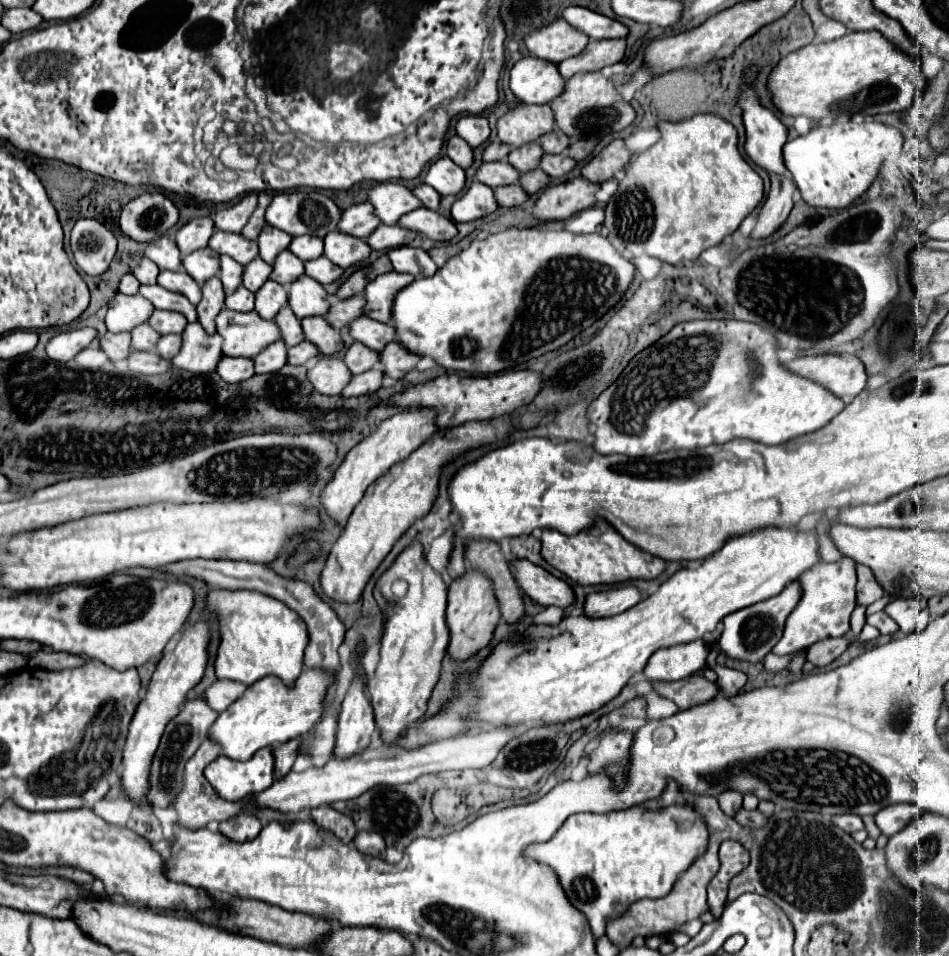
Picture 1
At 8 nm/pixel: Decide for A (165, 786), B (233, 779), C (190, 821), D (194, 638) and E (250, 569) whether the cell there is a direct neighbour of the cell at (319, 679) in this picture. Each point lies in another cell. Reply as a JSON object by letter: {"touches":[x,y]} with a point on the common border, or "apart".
{"A":{"touches":[212,725]},"B":{"touches":[248,759]},"C":{"touches":[216,744]},"D":"apart","E":{"touches":[319,669]}}

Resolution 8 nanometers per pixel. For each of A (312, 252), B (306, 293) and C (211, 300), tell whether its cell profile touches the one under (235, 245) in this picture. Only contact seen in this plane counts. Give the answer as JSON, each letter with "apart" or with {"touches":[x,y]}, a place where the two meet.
{"A":"apart","B":"apart","C":"apart"}

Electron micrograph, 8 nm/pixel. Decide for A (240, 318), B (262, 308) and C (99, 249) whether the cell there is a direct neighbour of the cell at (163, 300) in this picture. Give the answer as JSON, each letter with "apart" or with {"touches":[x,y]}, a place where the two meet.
{"A":"apart","B":"apart","C":"apart"}

